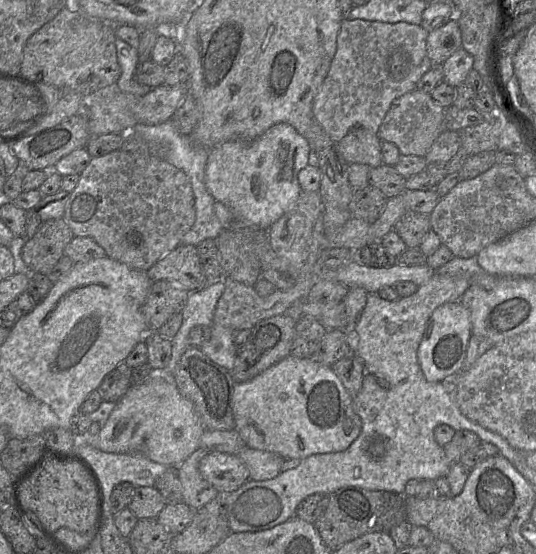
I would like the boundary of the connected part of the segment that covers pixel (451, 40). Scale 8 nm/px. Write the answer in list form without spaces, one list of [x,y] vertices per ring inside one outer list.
[[[455,17],[428,33],[426,48],[432,66],[441,66],[461,46],[461,31]]]

